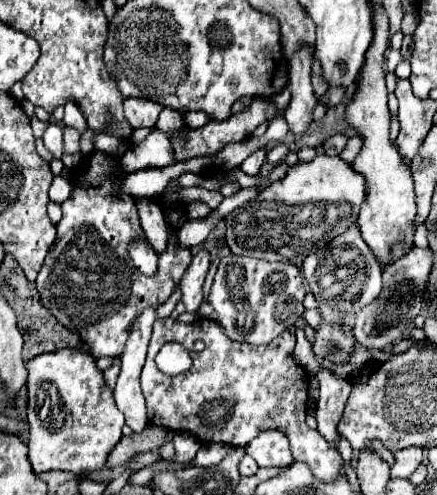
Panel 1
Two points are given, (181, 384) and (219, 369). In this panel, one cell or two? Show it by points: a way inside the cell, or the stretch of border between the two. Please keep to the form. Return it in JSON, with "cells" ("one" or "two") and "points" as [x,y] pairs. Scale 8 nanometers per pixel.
{"cells":"one","points":[[200,379]]}

